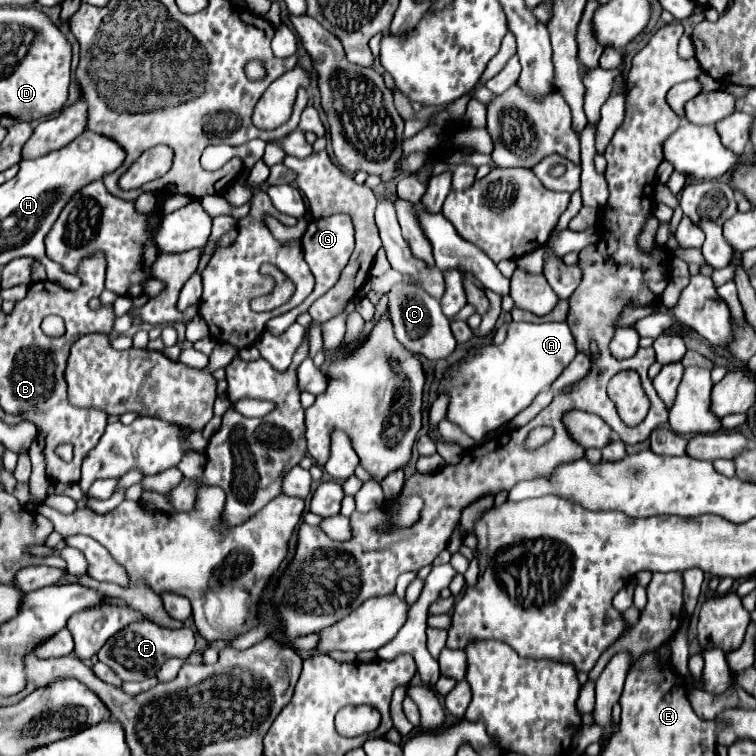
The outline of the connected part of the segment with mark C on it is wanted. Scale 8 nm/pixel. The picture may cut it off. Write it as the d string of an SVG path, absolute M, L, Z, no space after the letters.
M406 281L398 283L388 293L388 307L390 307L396 339L408 351L416 355L424 355L430 361L438 361L438 359L446 359L456 349L456 339L450 329L450 321L440 311L440 303L434 297L430 297L422 287L410 285Z

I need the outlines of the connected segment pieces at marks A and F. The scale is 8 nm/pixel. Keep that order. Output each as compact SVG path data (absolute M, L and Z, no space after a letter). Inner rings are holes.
M512 321L504 343L494 345L490 337L480 339L478 343L474 343L468 349L468 353L458 363L454 363L446 369L444 377L438 383L438 395L446 393L450 397L446 419L456 423L472 439L482 441L488 433L510 423L520 411L524 411L528 405L532 405L536 395L540 391L548 389L560 377L560 373L570 365L570 361L576 357L576 353L578 353L576 339L574 339L568 323L556 323L556 321L552 321L552 323L548 323L548 321L546 323L514 323Z
M134 621L120 629L104 647L98 651L98 659L106 663L122 681L144 681L154 677L164 661L172 657L186 659L194 651L192 629L166 629L152 621Z

